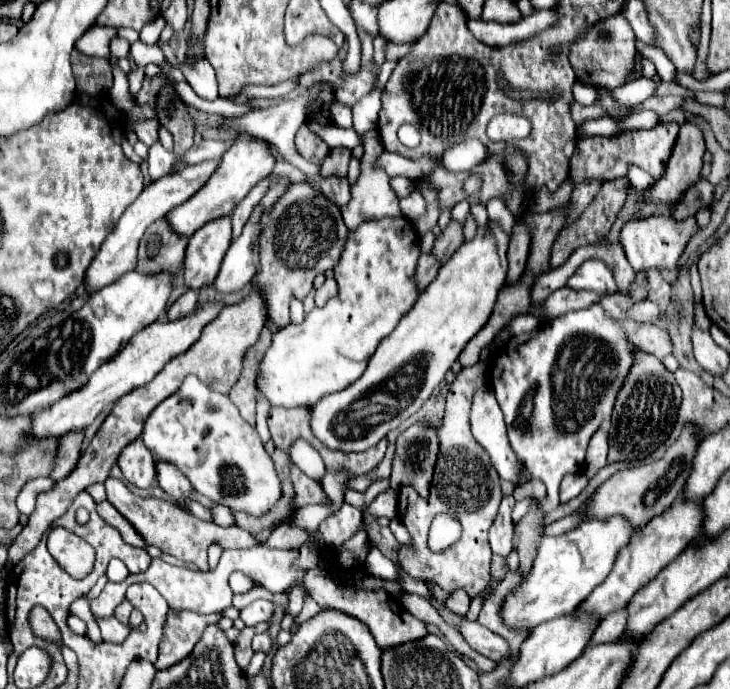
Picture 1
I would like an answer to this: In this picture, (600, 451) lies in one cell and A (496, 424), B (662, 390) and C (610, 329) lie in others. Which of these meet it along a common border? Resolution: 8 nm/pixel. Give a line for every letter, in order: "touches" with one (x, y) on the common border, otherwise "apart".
A: apart
B: touches (608, 445)
C: touches (595, 432)

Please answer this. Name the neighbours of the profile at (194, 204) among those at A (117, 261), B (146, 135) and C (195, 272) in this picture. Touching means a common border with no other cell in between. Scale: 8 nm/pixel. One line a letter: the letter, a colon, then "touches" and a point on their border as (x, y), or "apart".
A: touches (195, 192)
B: apart
C: touches (207, 223)

